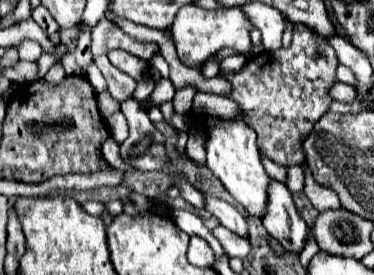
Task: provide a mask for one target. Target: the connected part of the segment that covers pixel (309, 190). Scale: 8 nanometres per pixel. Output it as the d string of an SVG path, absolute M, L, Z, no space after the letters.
M305 164L301 168L305 172L303 192L316 210L323 212L328 209L342 208L338 195L333 190L315 182L313 176L311 176L311 170Z

